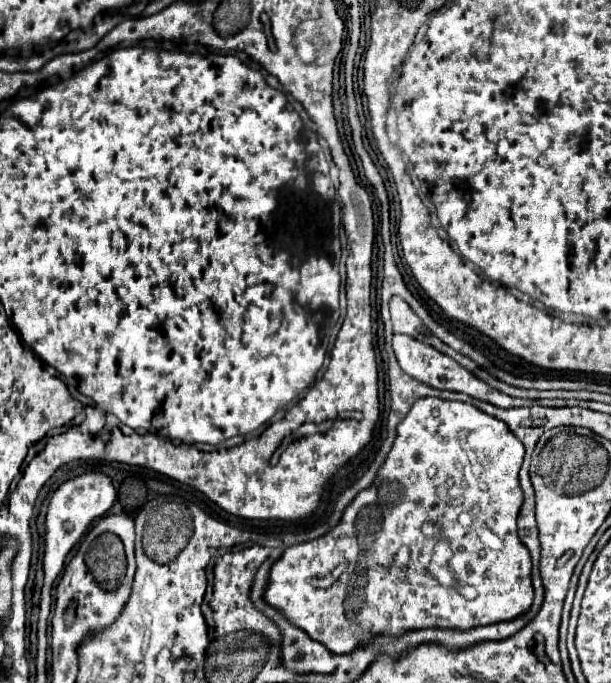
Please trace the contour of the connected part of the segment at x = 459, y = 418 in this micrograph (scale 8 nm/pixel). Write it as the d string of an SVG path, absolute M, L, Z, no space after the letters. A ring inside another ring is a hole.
M439 398L417 400L417 404L413 404L409 414L397 426L397 440L373 486L357 494L357 498L345 508L341 522L329 534L285 550L285 554L271 568L265 600L335 654L351 652L357 646L367 644L377 634L399 636L407 630L431 626L467 630L473 626L511 620L527 612L533 602L531 556L517 538L515 524L523 504L523 492L517 478L523 454L523 444L507 428L507 424L481 412L479 408L465 402L449 402ZM461 512L469 512L473 516L473 524L489 524L491 530L505 540L505 548L487 548L479 540L473 526L465 528L459 524L457 518ZM425 520L437 520L439 524L453 524L453 528L459 528L459 544L463 544L463 572L455 572L455 580L459 586L475 586L475 598L463 596L459 588L445 588L427 574L433 542L425 540L419 532L419 526ZM403 528L411 528L411 536L405 536L405 532L401 532ZM407 542L411 548L411 560L405 568L397 568L393 566L397 550Z

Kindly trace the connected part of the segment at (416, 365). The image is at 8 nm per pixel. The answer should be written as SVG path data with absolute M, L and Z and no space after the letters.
M395 334L393 350L395 350L395 356L399 360L401 370L407 372L409 376L413 376L415 380L421 380L423 384L429 384L431 388L453 390L453 392L463 392L463 394L465 394L465 388L491 388L487 382L477 380L477 376L465 372L465 368L461 368L453 358L449 358L449 356L433 350L429 344L421 344L405 334Z

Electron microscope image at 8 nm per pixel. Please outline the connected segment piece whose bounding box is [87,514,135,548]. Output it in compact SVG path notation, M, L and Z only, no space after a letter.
M109 514L109 516L103 516L101 520L97 520L97 524L93 526L93 530L87 534L89 538L97 538L99 534L103 532L113 532L117 534L121 540L123 540L123 546L125 548L131 548L133 546L133 540L135 540L135 530L133 530L133 518L127 516L127 514Z

